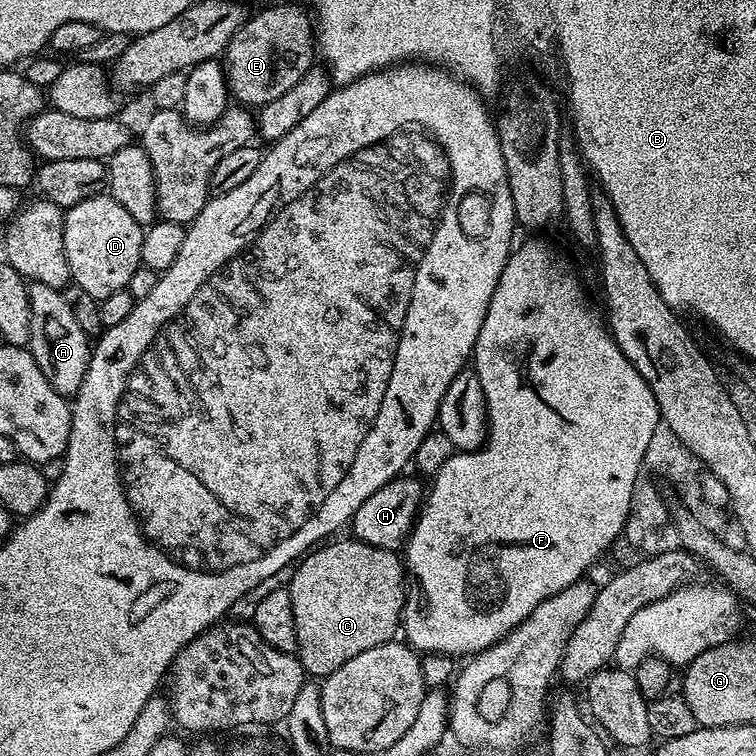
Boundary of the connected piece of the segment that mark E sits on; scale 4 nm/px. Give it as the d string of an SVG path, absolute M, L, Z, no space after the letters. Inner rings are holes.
M276 4L245 19L244 25L230 38L224 49L222 63L228 74L228 91L237 105L259 110L266 102L274 102L306 70L314 66L318 45L314 39L314 20L307 7L296 4Z

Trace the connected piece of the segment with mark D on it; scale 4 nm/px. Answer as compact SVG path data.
M111 194L91 196L78 202L64 214L64 245L66 262L70 262L71 283L76 284L95 300L128 287L134 270L141 268L144 228L130 218L123 206Z

